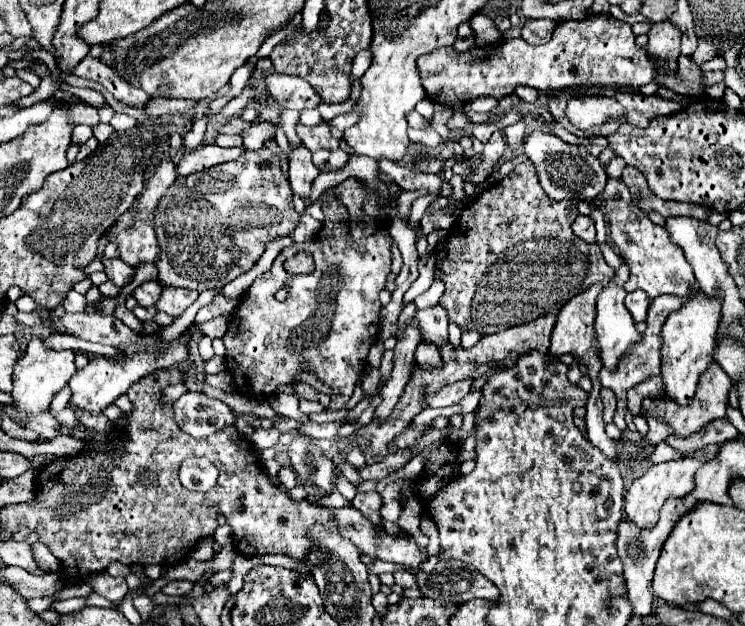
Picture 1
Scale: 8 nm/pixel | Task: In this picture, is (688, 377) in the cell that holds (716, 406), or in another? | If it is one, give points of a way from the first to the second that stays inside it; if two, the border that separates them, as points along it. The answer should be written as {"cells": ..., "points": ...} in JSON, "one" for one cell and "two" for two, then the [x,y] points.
{"cells":"two","points":[[666,396],[673,400],[673,403],[679,404],[681,407],[688,407],[696,395],[696,386],[700,376],[715,361]]}

